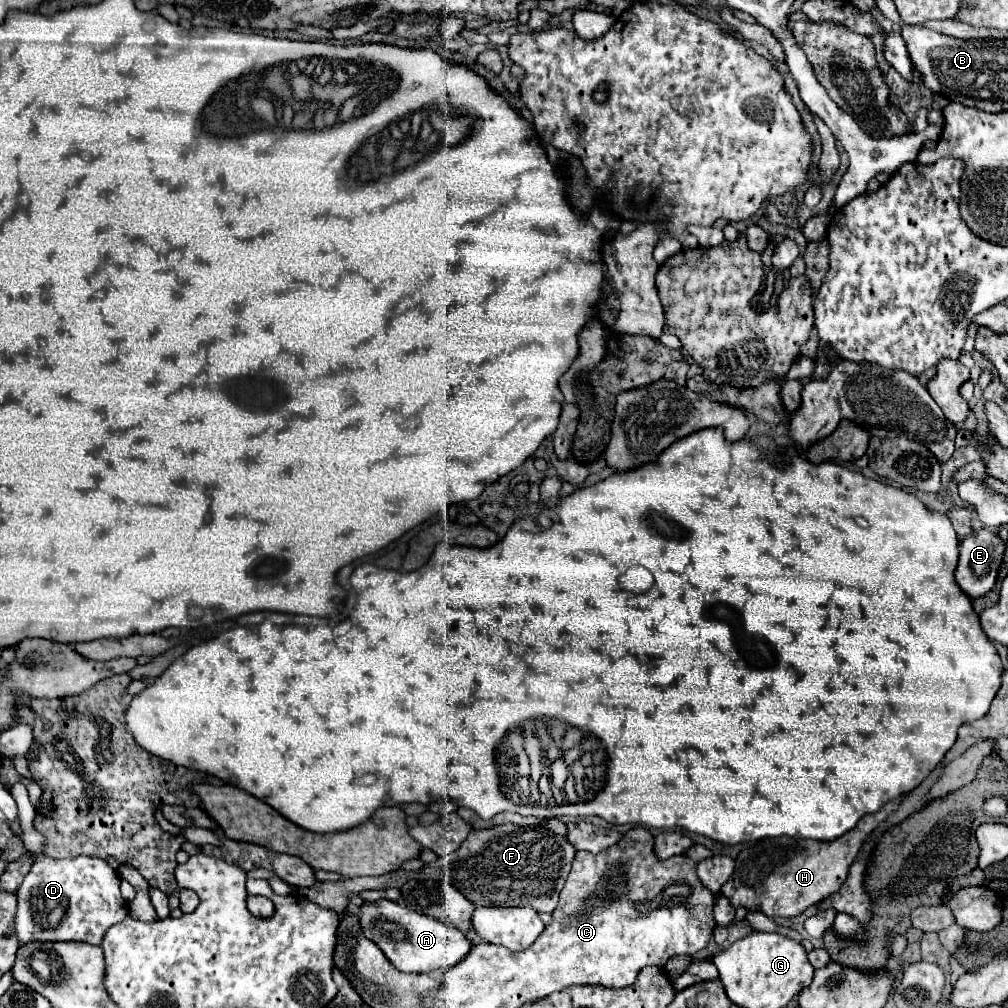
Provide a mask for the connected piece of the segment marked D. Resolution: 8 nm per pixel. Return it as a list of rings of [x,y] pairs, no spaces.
[[[19,778],[13,786],[9,786],[9,792],[15,798],[17,808],[19,808],[19,824],[21,824],[21,832],[23,832],[21,834],[23,844],[25,844],[27,852],[31,852],[35,856],[35,862],[33,862],[29,874],[25,876],[19,890],[15,892],[17,894],[15,936],[17,936],[19,944],[29,944],[29,942],[87,942],[87,944],[101,946],[105,932],[113,924],[119,924],[129,914],[127,902],[121,898],[121,892],[119,892],[119,874],[115,870],[111,870],[109,864],[105,864],[105,860],[93,858],[93,856],[77,856],[77,858],[69,858],[69,860],[57,860],[57,858],[45,856],[43,854],[45,838],[43,838],[43,834],[35,832],[35,828],[33,828],[35,808],[29,802],[23,778]]]

